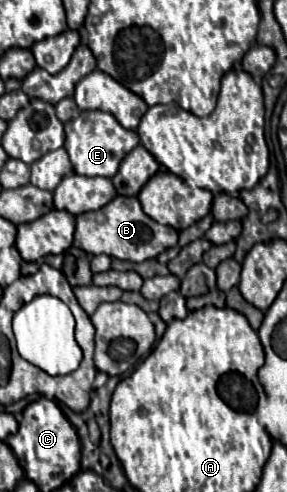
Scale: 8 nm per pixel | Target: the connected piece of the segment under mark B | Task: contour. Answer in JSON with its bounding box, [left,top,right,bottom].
[75,197,177,263]

